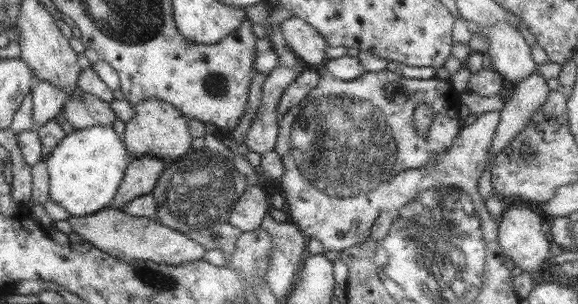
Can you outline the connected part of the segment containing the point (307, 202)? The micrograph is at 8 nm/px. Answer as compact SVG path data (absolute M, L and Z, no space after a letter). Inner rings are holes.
M386 69L363 72L349 81L335 79L325 72L318 73L318 84L314 89L278 120L274 150L283 164L284 174L278 181L283 198L278 198L277 203L287 215L287 220L297 226L307 239L317 239L323 252L341 251L362 242L369 237L380 208L387 205L391 195L387 191L388 185L399 169L427 167L453 144L461 131L458 109L462 100L463 96L452 88L449 80L407 79ZM419 103L426 103L433 110L434 118L426 137L419 137L411 119L413 108Z

